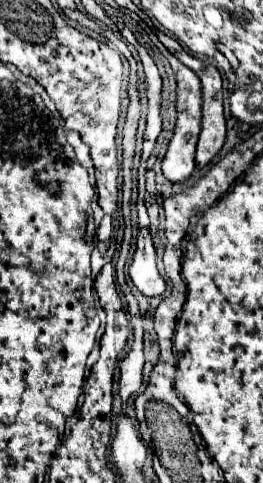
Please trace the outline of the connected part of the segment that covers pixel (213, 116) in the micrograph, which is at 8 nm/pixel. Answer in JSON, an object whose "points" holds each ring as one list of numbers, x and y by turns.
{"points":[[178,44,178,58,198,74,202,84,202,132,196,150,196,166,206,166,222,148,226,138,226,118,222,108,222,78,220,72,194,56,184,54]]}

